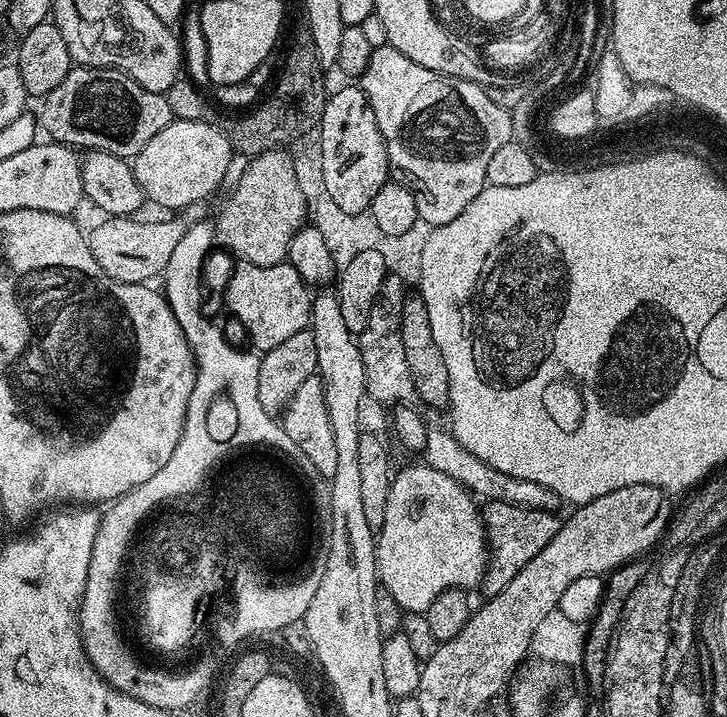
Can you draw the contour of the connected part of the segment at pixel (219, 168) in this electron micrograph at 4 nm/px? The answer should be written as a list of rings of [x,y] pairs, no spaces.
[[[173,119],[166,130],[158,130],[131,161],[134,178],[151,203],[153,200],[160,208],[183,210],[207,201],[207,196],[224,184],[226,166],[230,166],[234,149],[224,131],[208,123],[207,119]]]

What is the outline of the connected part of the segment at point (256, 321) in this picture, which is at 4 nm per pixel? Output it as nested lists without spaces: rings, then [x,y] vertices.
[[[243,262],[235,265],[228,280],[228,308],[248,331],[251,347],[263,354],[274,350],[286,338],[305,331],[312,318],[312,297],[309,285],[287,262],[274,266],[254,266]]]

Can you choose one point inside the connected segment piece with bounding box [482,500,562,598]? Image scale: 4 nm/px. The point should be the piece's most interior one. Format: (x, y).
(515, 535)

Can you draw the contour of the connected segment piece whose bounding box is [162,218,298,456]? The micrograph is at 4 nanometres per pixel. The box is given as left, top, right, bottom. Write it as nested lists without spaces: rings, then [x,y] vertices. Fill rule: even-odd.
[[[205,218],[191,224],[186,234],[182,234],[182,239],[178,241],[174,254],[170,254],[170,262],[162,273],[162,295],[172,307],[174,318],[184,331],[198,365],[192,397],[196,404],[200,404],[200,400],[204,400],[204,392],[216,392],[216,396],[208,400],[208,408],[212,408],[212,416],[220,416],[220,428],[224,428],[224,436],[241,436],[242,440],[272,441],[295,456],[298,442],[294,442],[294,438],[286,434],[283,423],[273,413],[267,412],[262,402],[258,402],[260,356],[252,350],[239,352],[238,349],[231,348],[227,338],[200,313],[200,275],[204,272],[204,259],[215,244],[216,226],[211,219]],[[216,400],[228,400],[228,404],[216,404]],[[224,408],[228,408],[228,412],[236,412],[236,416],[224,416]]]

